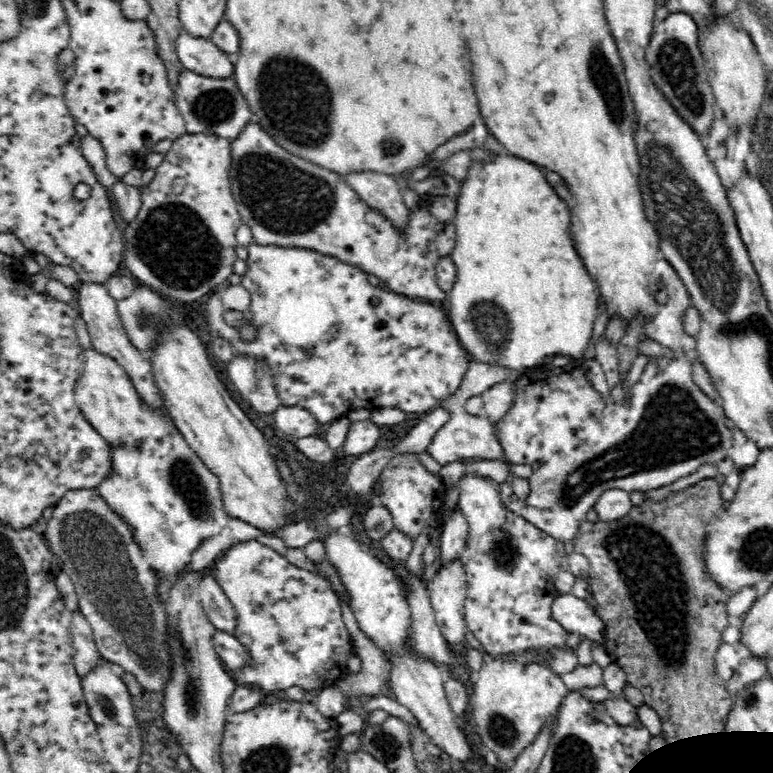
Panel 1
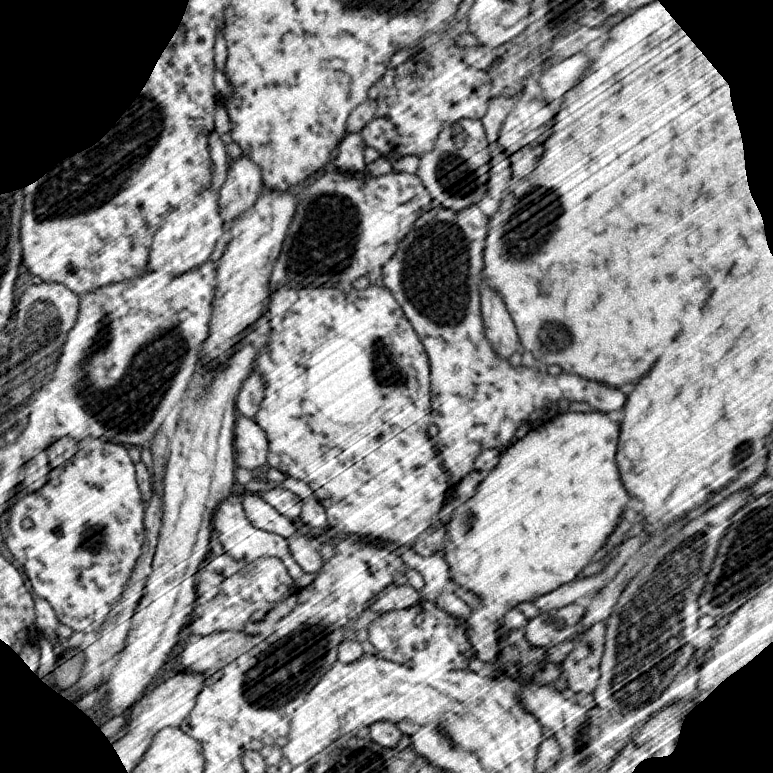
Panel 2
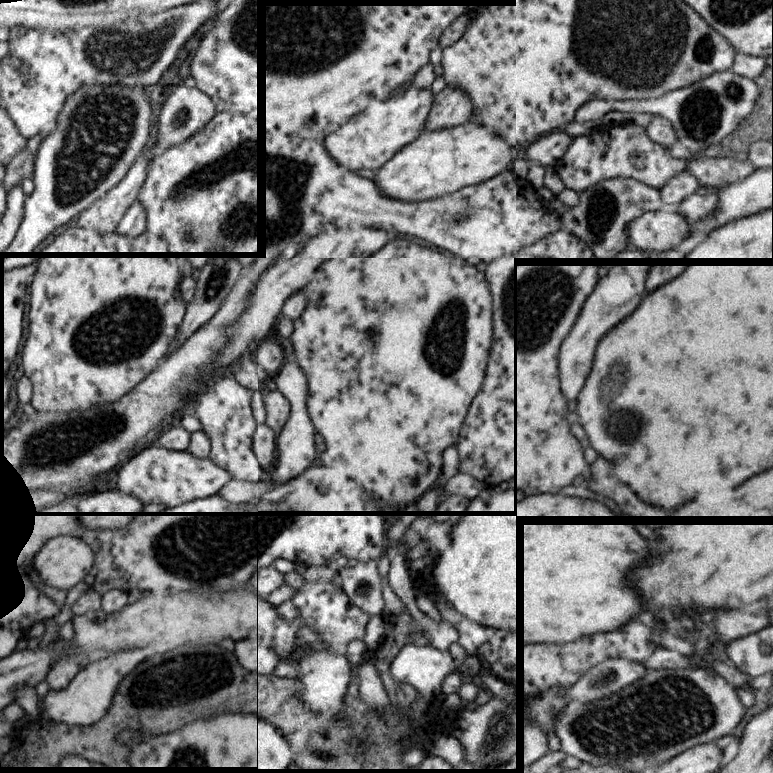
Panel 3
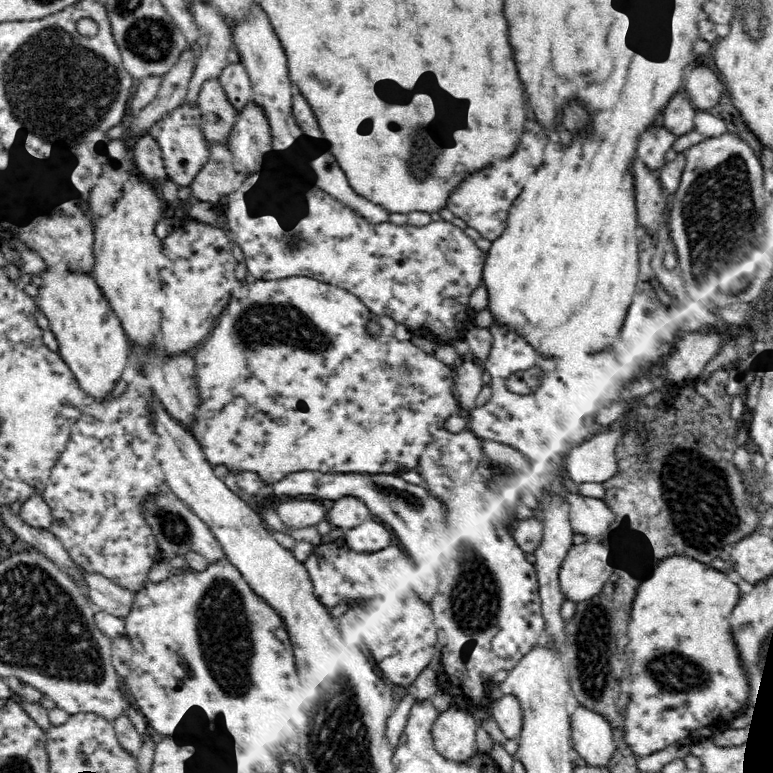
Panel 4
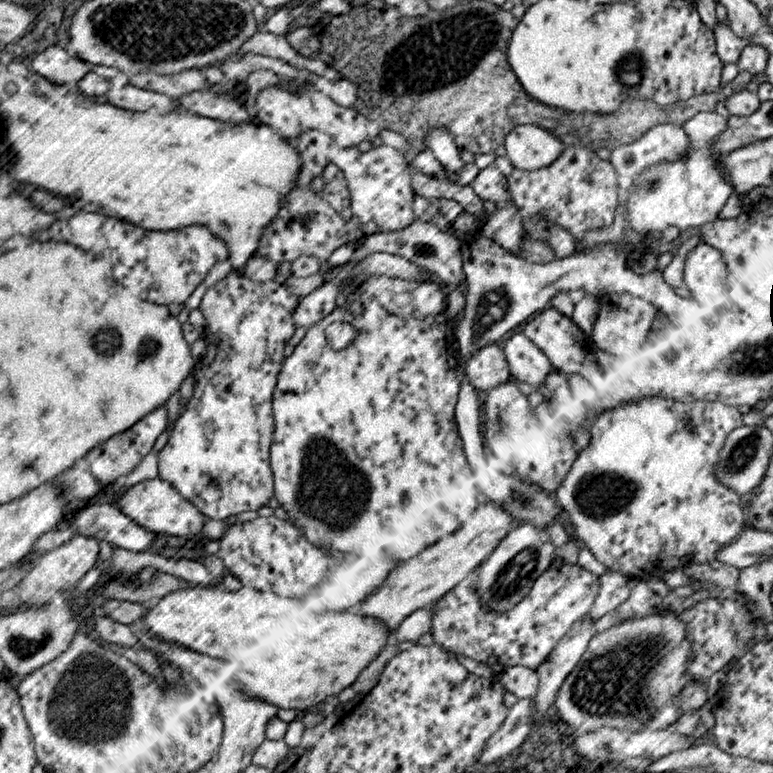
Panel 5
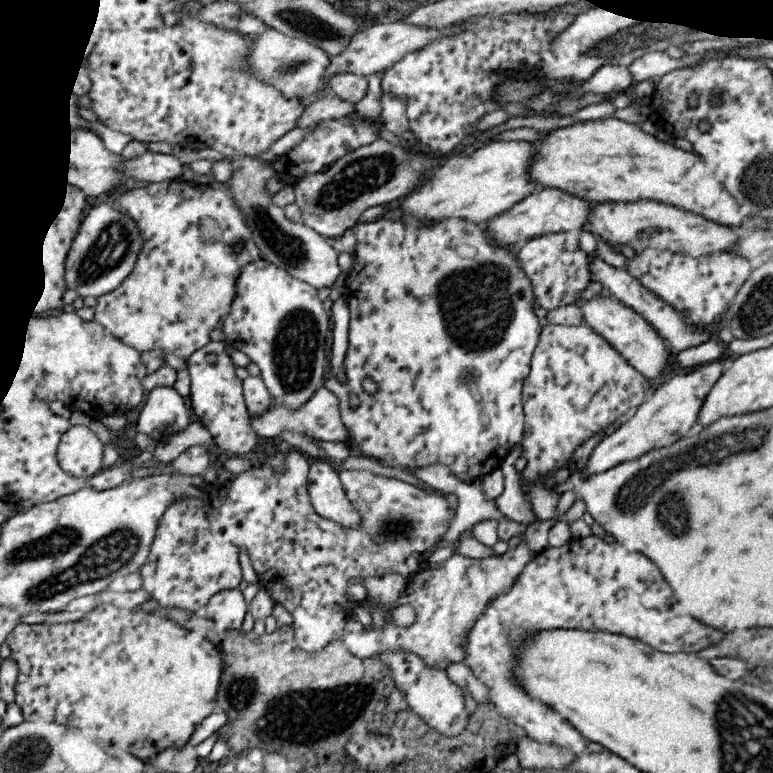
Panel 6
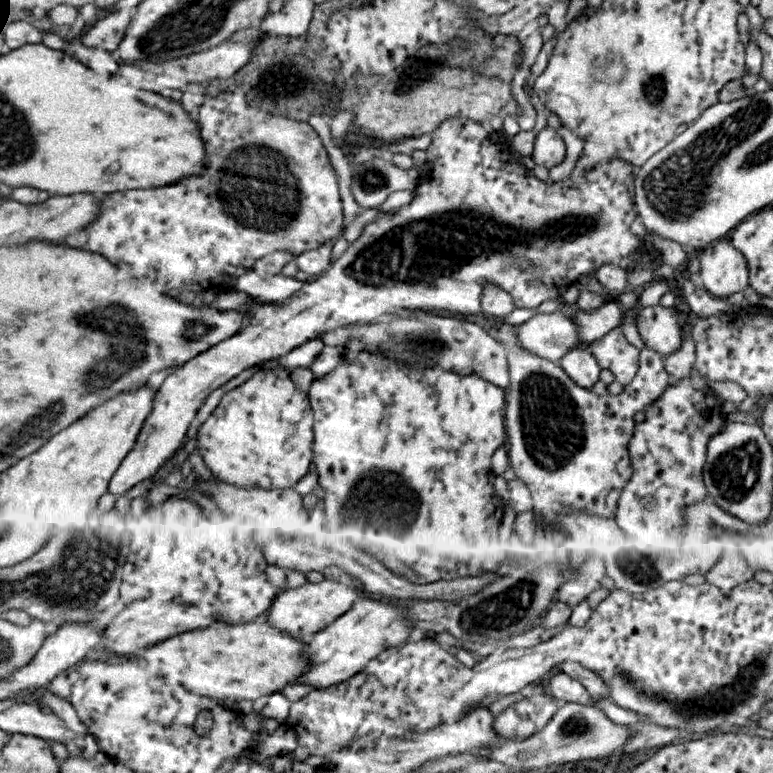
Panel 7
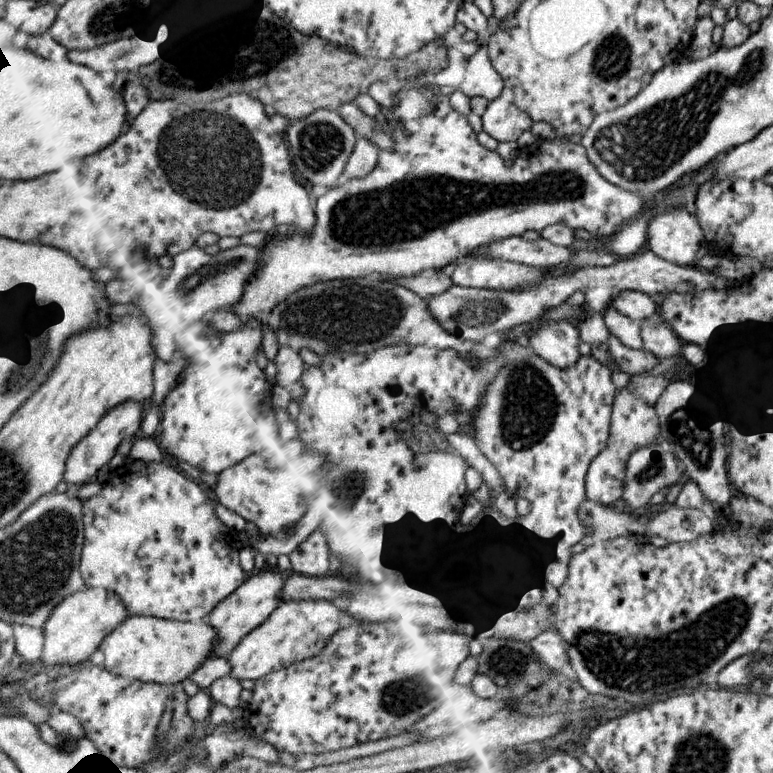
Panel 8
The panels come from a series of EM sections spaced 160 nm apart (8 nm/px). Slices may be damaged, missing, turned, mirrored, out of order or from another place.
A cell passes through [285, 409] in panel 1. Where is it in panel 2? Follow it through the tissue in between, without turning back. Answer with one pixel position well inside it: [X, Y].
[251, 449]

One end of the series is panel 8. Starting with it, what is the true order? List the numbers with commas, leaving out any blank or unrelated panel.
8, 7, 6, 5, 4, 3, 2, 1

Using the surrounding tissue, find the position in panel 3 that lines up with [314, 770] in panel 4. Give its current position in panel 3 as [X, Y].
[13, 430]

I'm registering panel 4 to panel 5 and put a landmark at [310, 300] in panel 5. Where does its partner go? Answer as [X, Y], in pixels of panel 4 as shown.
[441, 337]

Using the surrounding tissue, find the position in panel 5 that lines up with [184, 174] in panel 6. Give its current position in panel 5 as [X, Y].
[668, 562]

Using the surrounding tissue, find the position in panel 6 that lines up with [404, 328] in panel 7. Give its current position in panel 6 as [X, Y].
[408, 460]

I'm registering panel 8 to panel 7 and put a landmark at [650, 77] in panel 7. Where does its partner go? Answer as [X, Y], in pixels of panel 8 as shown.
[597, 38]

